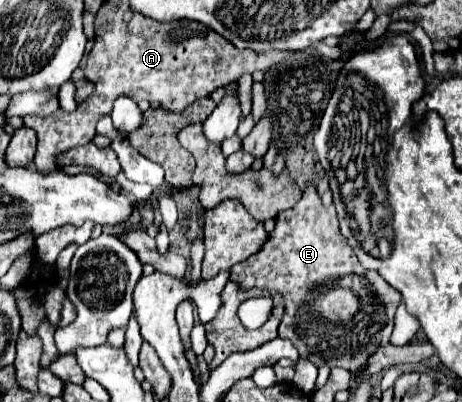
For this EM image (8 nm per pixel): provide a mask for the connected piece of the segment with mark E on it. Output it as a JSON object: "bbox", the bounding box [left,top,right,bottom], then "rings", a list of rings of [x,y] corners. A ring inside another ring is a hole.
{"bbox":[232,184,402,372],"rings":[[[314,184],[306,186],[302,200],[292,210],[284,210],[276,216],[276,228],[270,234],[268,242],[262,246],[258,254],[234,266],[232,280],[240,282],[244,290],[258,288],[258,290],[280,292],[286,300],[286,312],[284,312],[284,320],[280,324],[278,336],[288,338],[298,348],[300,356],[310,358],[316,366],[324,366],[326,362],[328,366],[342,366],[350,372],[360,370],[380,344],[390,342],[390,334],[394,328],[394,312],[396,312],[396,306],[402,302],[400,292],[394,290],[386,280],[378,280],[378,278],[374,280],[372,276],[372,282],[370,282],[368,270],[358,262],[352,246],[348,246],[346,236],[340,232],[340,222],[338,222],[334,204],[324,206]],[[362,282],[366,286],[372,284],[372,288],[376,288],[374,296],[378,302],[382,302],[382,312],[380,312],[380,306],[366,306],[362,302],[360,288],[358,288]]]}

